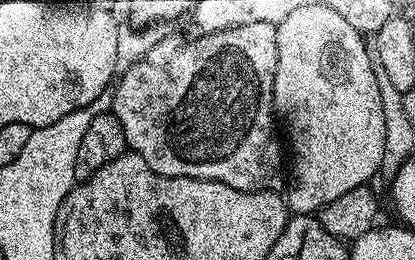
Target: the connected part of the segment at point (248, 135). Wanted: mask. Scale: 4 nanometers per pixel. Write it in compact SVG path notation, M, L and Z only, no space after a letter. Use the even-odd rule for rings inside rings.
M252 22L248 26L236 26L228 30L220 30L219 32L208 32L199 35L199 40L185 40L182 36L170 36L170 34L163 35L160 42L156 42L156 46L152 46L152 50L148 50L148 54L144 54L138 60L133 61L129 65L130 68L126 73L117 77L116 83L113 85L112 93L114 92L114 105L112 111L116 119L120 122L120 126L124 126L124 138L128 145L129 151L135 152L140 158L144 158L144 162L148 162L148 166L156 174L161 176L183 176L184 178L200 178L201 180L211 180L212 182L224 182L224 186L232 186L236 190L244 190L245 192L278 192L279 189L287 183L288 172L282 169L282 148L284 152L284 144L278 140L274 140L274 124L276 128L276 113L274 110L274 83L276 82L276 58L278 57L278 47L276 46L276 34L278 33L277 27L268 22Z

